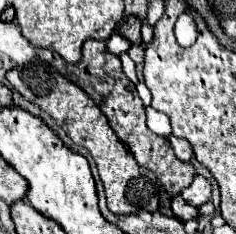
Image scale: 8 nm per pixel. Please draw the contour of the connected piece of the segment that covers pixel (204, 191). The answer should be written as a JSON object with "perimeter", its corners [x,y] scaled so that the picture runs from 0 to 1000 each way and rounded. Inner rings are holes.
{"perimeter":[[[831,752],[831,761],[814,769],[814,786],[771,812],[771,846],[780,846],[805,880],[847,889],[856,872],[890,863],[890,778],[881,778],[864,752]]]}

